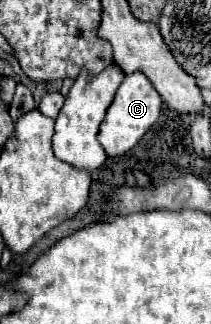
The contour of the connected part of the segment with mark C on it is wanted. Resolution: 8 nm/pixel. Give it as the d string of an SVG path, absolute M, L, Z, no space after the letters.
M142 71L126 75L126 81L118 87L116 97L106 111L106 117L98 133L98 141L108 153L108 157L118 157L130 151L142 139L142 135L158 121L160 109L162 109L162 97L154 89L154 85L148 81L148 77L144 77Z

